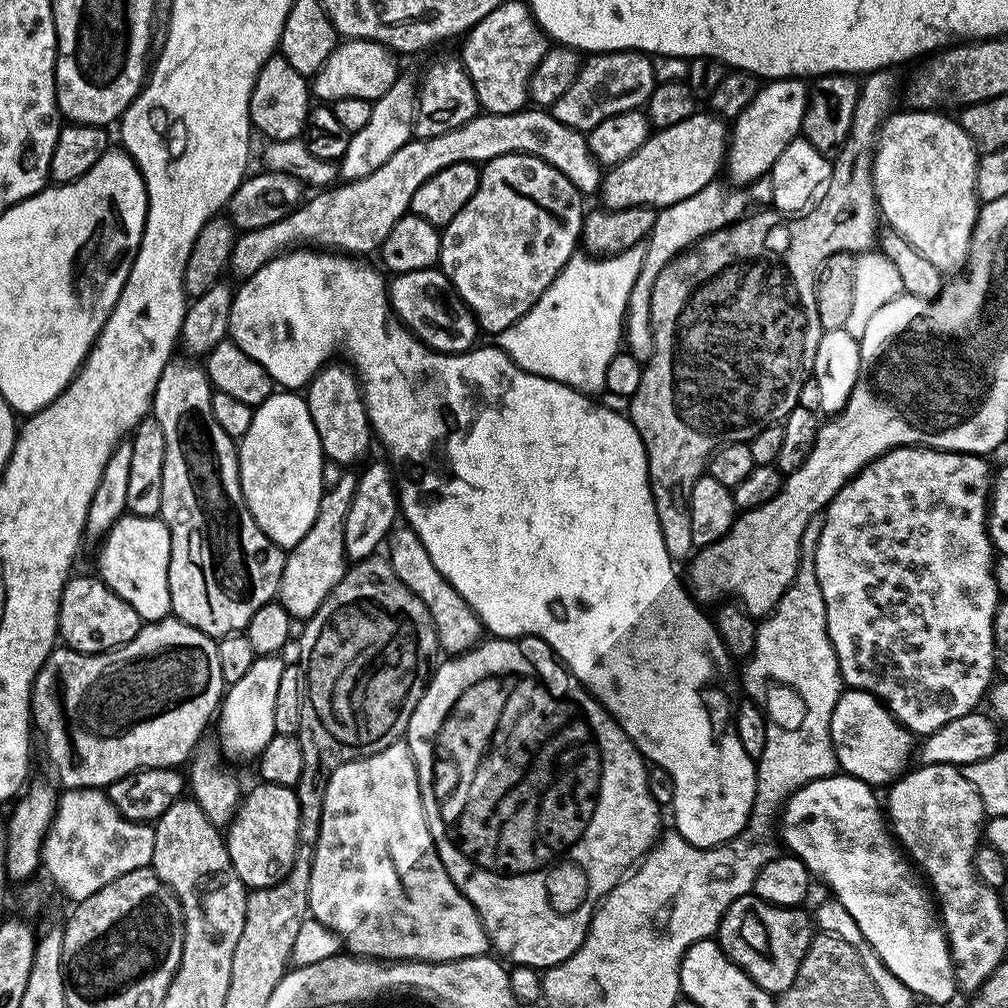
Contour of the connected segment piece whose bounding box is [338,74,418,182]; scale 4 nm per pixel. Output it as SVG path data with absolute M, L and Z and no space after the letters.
M397 75L394 86L390 86L390 90L386 90L386 94L382 94L382 98L372 101L372 109L370 110L370 118L366 122L366 126L362 126L362 130L351 133L346 146L346 154L338 161L338 176L341 181L357 180L358 178L366 178L366 174L374 174L374 170L378 170L378 166L390 162L390 158L394 158L394 153L402 150L402 146L406 146L408 140L413 139L414 129L416 126L416 102L418 99L418 80L412 76Z

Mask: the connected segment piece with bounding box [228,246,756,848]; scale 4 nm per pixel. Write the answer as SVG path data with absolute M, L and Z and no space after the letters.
M304 246L299 250L289 250L279 256L275 256L269 264L262 266L262 270L258 270L249 280L243 281L235 289L232 298L232 309L230 310L230 326L228 327L228 336L242 350L246 350L246 354L250 354L250 358L254 358L254 362L258 362L268 371L270 378L281 389L284 390L300 390L312 381L313 376L333 359L332 356L339 348L344 348L347 363L354 369L359 381L360 391L364 394L364 405L368 407L368 422L372 425L372 431L378 444L381 444L388 453L387 459L390 461L394 475L396 477L396 490L398 493L398 508L406 519L407 527L412 528L418 534L418 538L422 538L422 546L426 546L426 554L430 554L430 562L434 562L434 566L438 566L438 570L450 582L450 586L454 586L454 590L458 590L458 594L462 594L462 598L476 612L476 616L485 629L488 628L493 637L496 638L519 638L522 636L536 636L540 640L544 640L547 644L556 651L560 658L561 664L565 665L568 671L580 679L580 683L603 704L612 717L619 722L625 734L634 741L636 749L640 751L641 756L645 761L651 762L657 768L664 768L670 778L674 778L674 798L670 805L670 811L676 815L675 831L681 836L685 836L694 846L699 848L714 848L717 844L725 844L726 841L732 840L739 836L748 826L748 816L752 812L752 803L756 797L756 761L750 758L750 754L746 754L746 750L742 750L742 742L738 742L738 734L736 733L736 722L734 719L734 699L732 700L732 664L733 657L729 656L727 650L724 649L722 638L718 638L716 626L711 615L708 616L703 612L701 605L694 599L693 593L676 577L674 569L674 561L670 558L670 554L666 554L666 542L662 542L662 530L658 526L658 514L654 510L654 502L652 501L652 491L650 490L650 482L648 481L648 459L646 458L646 450L642 446L642 438L638 434L638 430L634 430L631 420L627 415L615 412L614 410L606 410L603 404L597 402L591 395L577 392L575 388L566 386L557 380L551 380L545 376L538 374L530 374L526 370L522 370L511 360L511 358L500 349L498 346L492 348L483 348L477 346L471 348L469 352L435 352L432 348L426 347L419 338L417 338L411 330L403 324L402 321L394 315L392 310L392 301L388 298L388 284L383 280L374 269L368 264L363 264L363 259L353 258L348 254L337 254L332 250L313 250L311 247Z

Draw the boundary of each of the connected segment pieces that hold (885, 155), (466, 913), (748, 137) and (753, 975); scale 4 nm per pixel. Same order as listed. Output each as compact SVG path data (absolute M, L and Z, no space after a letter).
M940 110L893 111L878 133L878 147L872 157L872 185L876 191L876 207L891 231L902 234L926 262L948 274L965 263L976 216L981 210L976 194L976 156L978 149L968 137L959 119L952 120Z
M397 742L386 746L386 750L378 750L378 754L363 756L357 760L346 762L332 772L330 782L326 786L326 798L322 802L322 826L318 830L318 842L314 850L314 862L310 870L310 898L308 910L311 919L322 922L330 931L340 937L343 947L357 957L375 958L381 962L407 960L456 960L482 956L489 951L490 941L480 921L478 910L454 886L450 874L446 874L446 866L438 858L438 850L434 846L434 838L430 838L430 826L426 826L426 810L422 806L422 794L418 786L418 770L414 766L414 758L410 754L407 743Z
M800 78L765 83L754 98L754 102L750 106L746 106L738 113L736 119L731 121L726 172L729 172L736 179L733 181L737 185L747 186L753 180L767 177L771 173L772 164L778 158L778 154L782 154L782 150L786 150L786 146L790 146L790 142L801 135L802 118L806 114L806 106L808 105L808 89L809 85Z
M753 894L738 898L720 919L720 949L762 990L773 994L784 992L798 975L798 966L802 966L814 935L813 917L803 910L800 906L770 904Z

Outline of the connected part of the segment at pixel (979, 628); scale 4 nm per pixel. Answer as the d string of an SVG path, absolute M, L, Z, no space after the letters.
M891 448L889 452L884 452L877 460L871 460L857 476L846 482L842 490L838 490L836 497L829 502L828 507L822 513L824 525L818 538L818 546L814 554L814 570L818 574L818 586L822 590L822 602L826 602L826 626L828 627L828 637L832 643L834 654L838 658L840 667L840 679L848 688L857 688L863 692L869 692L879 698L893 718L908 729L909 732L917 737L923 738L934 734L934 730L942 730L946 722L954 722L954 718L962 718L962 714L977 711L981 707L982 701L989 688L994 683L994 673L998 668L998 656L994 649L997 647L994 642L994 614L996 608L1001 602L1000 591L996 589L996 578L994 575L994 549L992 539L988 537L988 506L990 503L990 468L988 472L989 461L982 456L971 456L968 452L943 452L937 448Z

